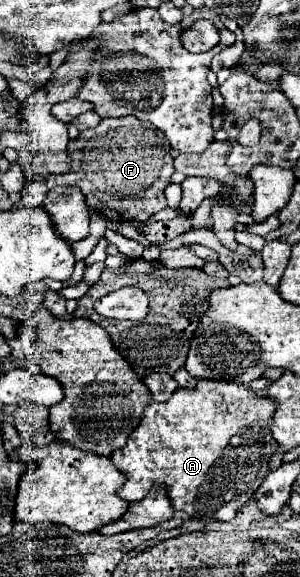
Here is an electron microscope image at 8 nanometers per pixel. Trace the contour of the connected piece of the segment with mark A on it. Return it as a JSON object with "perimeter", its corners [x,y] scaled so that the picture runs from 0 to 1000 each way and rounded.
{"perimeter":[[[660,657],[647,674],[593,671],[567,695],[500,698],[480,709],[480,723],[460,740],[427,754],[407,778],[367,789],[380,806],[420,820],[427,834],[393,851],[393,858],[433,872],[467,868],[493,858],[513,841],[553,841],[560,858],[587,886],[613,886],[633,896],[673,903],[767,903],[780,889],[853,854],[853,847],[887,830],[893,799],[920,778],[920,764],[900,750],[907,716],[920,712],[920,695],[900,688],[860,688],[840,674],[727,657]]]}

